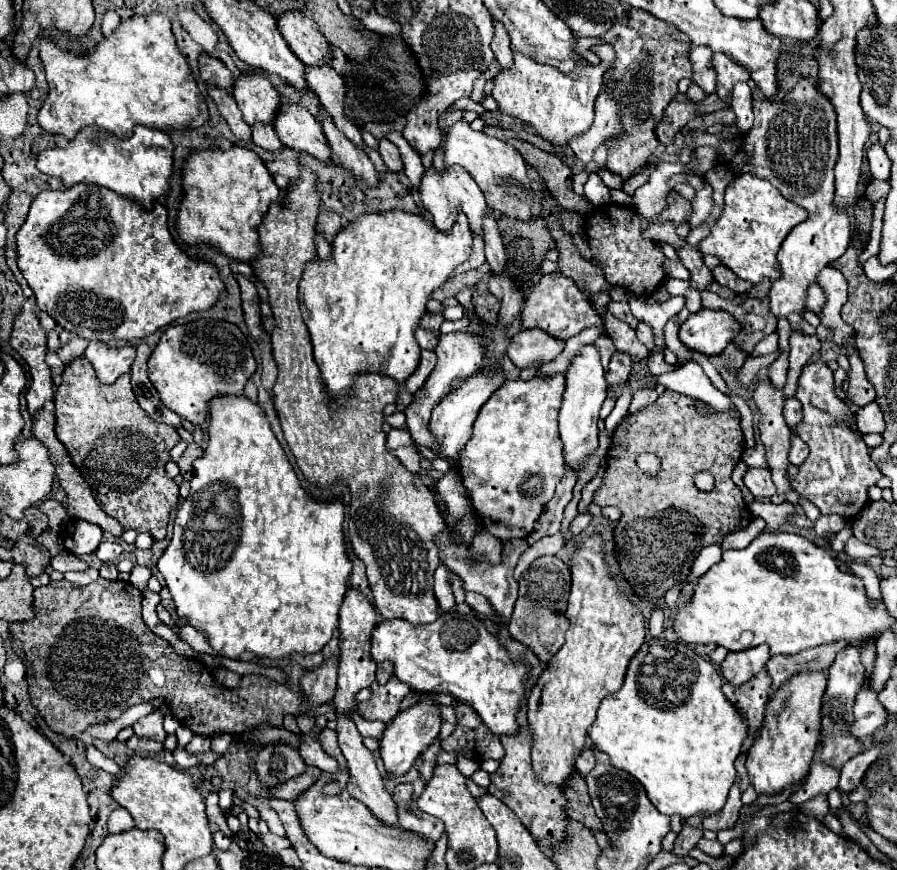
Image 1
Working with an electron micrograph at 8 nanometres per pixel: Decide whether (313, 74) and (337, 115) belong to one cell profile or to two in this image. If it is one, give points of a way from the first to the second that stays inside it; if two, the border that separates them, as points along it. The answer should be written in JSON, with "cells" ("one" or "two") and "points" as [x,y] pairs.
{"cells":"one","points":[[323,93]]}

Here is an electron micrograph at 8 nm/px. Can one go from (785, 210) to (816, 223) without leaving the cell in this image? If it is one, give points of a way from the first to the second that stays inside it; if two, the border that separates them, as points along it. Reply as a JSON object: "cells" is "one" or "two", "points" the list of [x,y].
{"cells":"two","points":[[774,185],[780,191],[781,196],[797,203],[799,208],[804,208],[809,213],[808,219],[796,225],[788,233],[788,237],[785,240]]}

